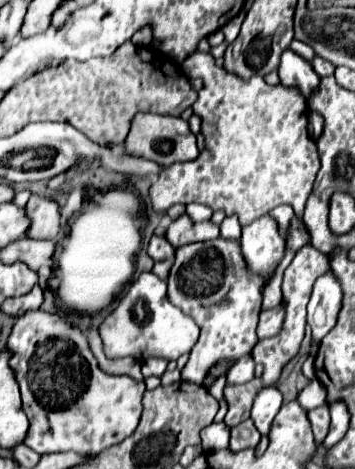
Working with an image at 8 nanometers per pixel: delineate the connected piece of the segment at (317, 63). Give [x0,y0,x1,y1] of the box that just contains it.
[311,55,335,77]

